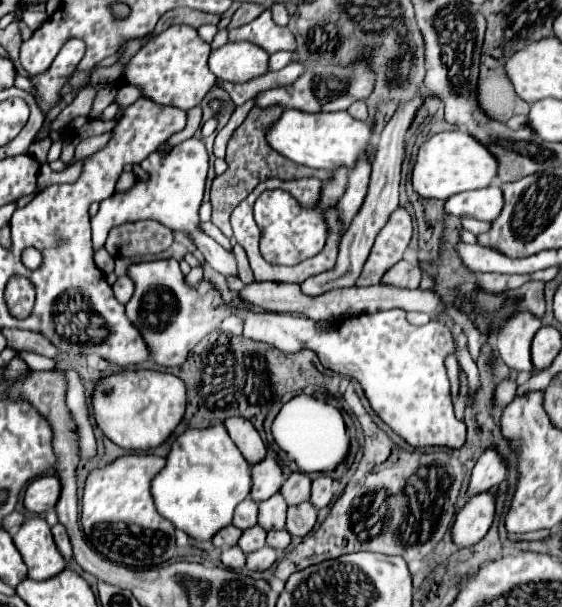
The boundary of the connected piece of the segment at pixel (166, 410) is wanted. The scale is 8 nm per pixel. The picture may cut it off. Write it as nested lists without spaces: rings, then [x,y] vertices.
[[[125,369],[95,381],[91,405],[95,423],[107,439],[129,451],[147,451],[161,445],[181,421],[185,413],[185,383],[163,371]]]

